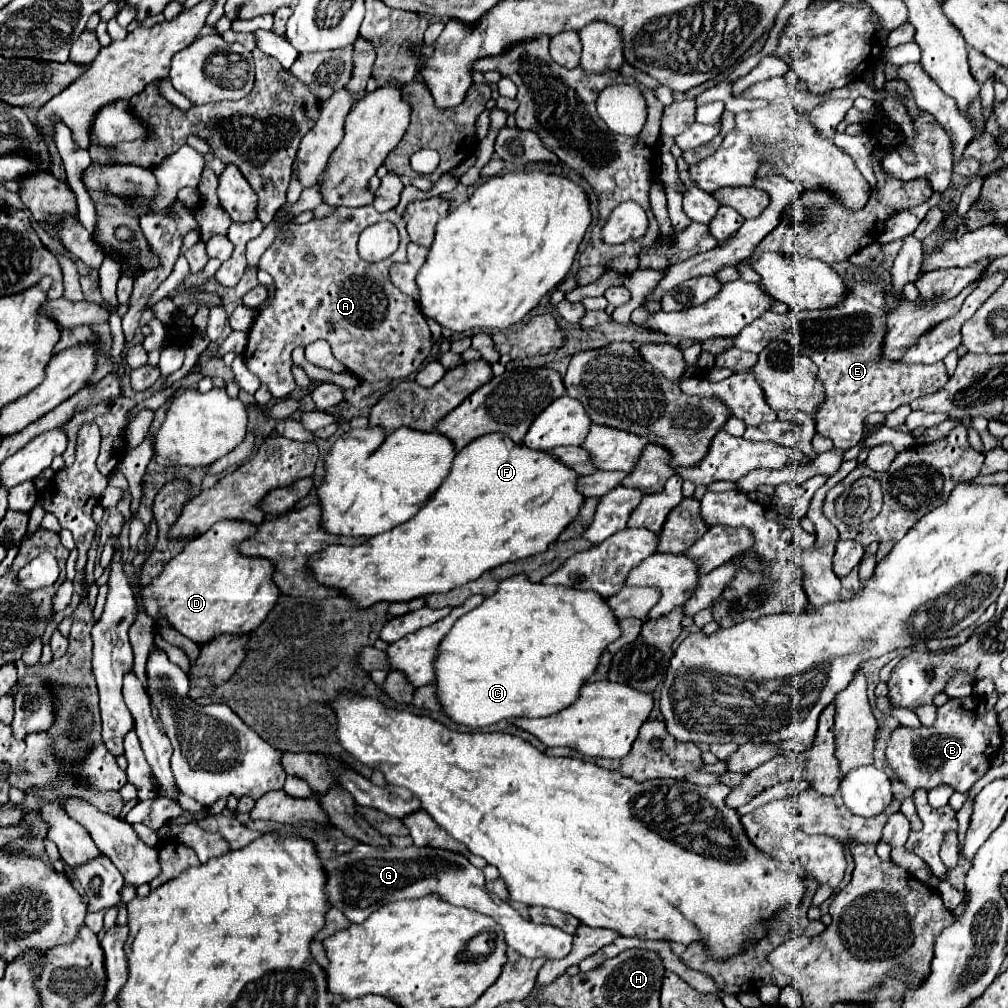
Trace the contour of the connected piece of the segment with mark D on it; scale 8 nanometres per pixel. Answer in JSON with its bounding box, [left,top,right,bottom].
[143,521,279,643]

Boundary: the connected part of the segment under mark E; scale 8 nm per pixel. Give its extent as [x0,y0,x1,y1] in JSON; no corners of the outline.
[735,273,949,451]

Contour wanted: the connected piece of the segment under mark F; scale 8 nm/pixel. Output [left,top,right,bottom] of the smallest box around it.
[309,435,585,607]

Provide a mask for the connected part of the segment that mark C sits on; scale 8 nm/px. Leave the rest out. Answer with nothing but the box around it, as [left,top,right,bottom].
[437,573,621,727]

